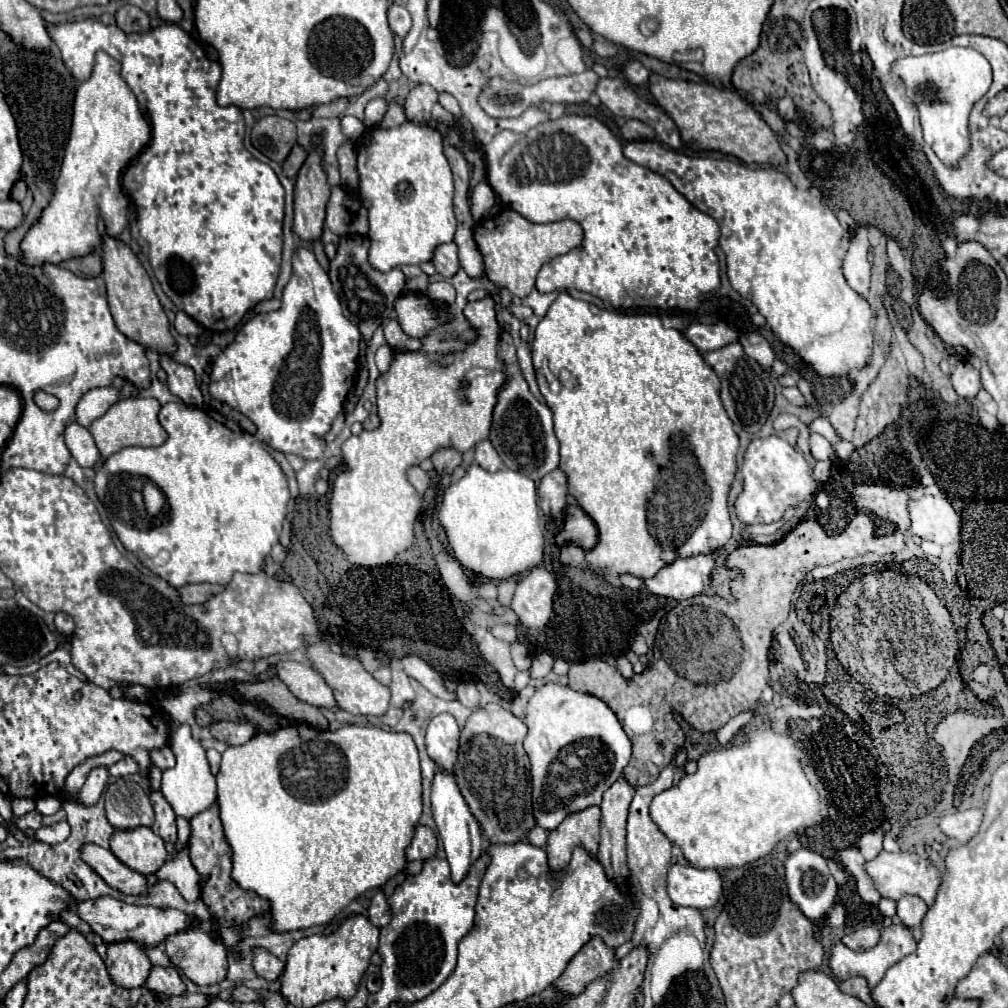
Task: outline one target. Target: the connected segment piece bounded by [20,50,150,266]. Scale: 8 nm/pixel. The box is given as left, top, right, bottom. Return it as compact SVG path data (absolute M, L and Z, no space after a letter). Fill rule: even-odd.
M100 50L96 54L92 76L76 90L72 130L60 180L56 182L50 206L20 244L24 250L22 260L38 266L44 262L58 264L72 256L88 254L100 246L100 234L96 228L98 216L104 218L110 236L120 236L128 224L130 206L130 198L122 190L122 174L148 142L150 126L138 108L136 96L120 76L120 62Z

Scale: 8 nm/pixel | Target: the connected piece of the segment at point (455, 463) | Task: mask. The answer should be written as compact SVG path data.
M438 448L438 450L432 454L430 460L432 460L436 472L450 474L454 468L460 466L462 454L460 454L456 448Z

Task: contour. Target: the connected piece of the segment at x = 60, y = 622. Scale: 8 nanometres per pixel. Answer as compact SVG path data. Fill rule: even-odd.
M58 612L54 622L56 622L56 628L58 628L58 632L60 632L60 634L64 634L64 636L70 636L70 634L74 632L74 620L72 620L68 614L64 614L64 612Z

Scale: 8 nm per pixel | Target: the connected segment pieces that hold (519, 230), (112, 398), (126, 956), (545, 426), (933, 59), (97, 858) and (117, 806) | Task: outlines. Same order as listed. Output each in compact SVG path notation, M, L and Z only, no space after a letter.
M504 208L496 216L490 216L476 226L474 240L484 258L484 272L490 280L494 280L496 290L508 288L514 296L526 298L534 288L538 270L552 258L582 246L582 234L582 226L576 220L564 218L560 222L534 224L516 210Z
M124 380L122 388L116 386L106 386L106 388L92 388L86 392L78 406L76 406L76 422L82 426L90 426L96 418L100 418L112 404L130 398L136 392L136 386L128 380Z
M112 942L106 952L106 968L116 980L116 984L124 988L142 986L148 978L148 968L152 966L144 948L138 942Z
M508 332L502 334L502 338L500 338L498 358L504 362L504 372L508 378L498 392L498 402L494 406L490 442L496 448L496 452L500 454L506 468L520 472L520 474L528 476L530 480L536 480L536 484L538 484L548 472L552 472L560 464L560 444L554 434L552 410L544 402L538 402L532 396L532 392L522 376L518 358L516 358L516 348L514 348Z
M948 48L936 54L902 58L894 64L894 72L906 82L906 92L918 106L924 140L944 164L954 164L968 152L968 114L992 84L988 60L974 48Z
M86 842L80 846L80 856L108 886L124 894L142 894L148 888L146 878L122 864L108 848Z
M118 778L106 790L106 818L114 828L126 830L150 826L154 822L154 812L148 794L136 782Z

